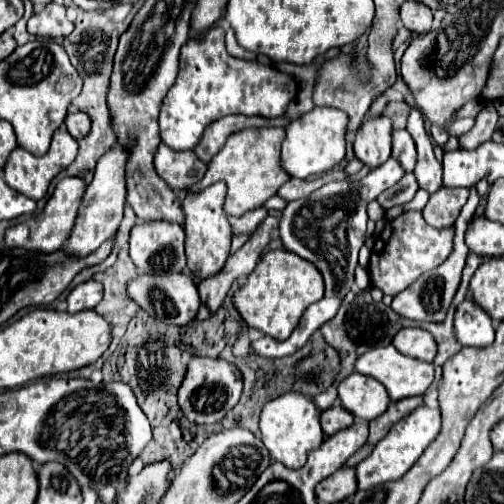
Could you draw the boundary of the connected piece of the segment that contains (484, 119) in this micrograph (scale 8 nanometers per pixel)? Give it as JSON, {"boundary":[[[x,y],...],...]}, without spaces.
{"boundary":[[[492,103],[484,105],[484,109],[476,117],[476,125],[468,133],[464,133],[460,137],[460,147],[464,147],[464,149],[476,149],[478,145],[490,141],[498,117],[500,115],[498,115],[498,111],[494,109]]]}

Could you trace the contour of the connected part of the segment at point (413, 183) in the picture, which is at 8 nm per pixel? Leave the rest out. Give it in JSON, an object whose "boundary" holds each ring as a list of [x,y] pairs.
{"boundary":[[[404,175],[394,187],[386,189],[380,197],[378,197],[378,203],[384,207],[384,209],[392,209],[396,205],[404,205],[408,201],[414,199],[418,191],[418,181],[414,175]]]}

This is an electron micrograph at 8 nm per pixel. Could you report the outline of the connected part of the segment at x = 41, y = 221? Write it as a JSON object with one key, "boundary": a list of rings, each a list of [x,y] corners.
{"boundary":[[[66,177],[62,179],[50,201],[46,203],[44,211],[24,223],[18,223],[14,227],[10,227],[6,231],[6,245],[8,247],[24,247],[24,249],[38,249],[38,251],[44,251],[44,253],[52,253],[56,249],[60,249],[66,241],[66,237],[70,237],[70,229],[74,227],[74,221],[76,221],[76,215],[78,215],[78,207],[82,203],[82,197],[84,197],[84,191],[86,191],[86,183],[80,179],[80,177]]]}

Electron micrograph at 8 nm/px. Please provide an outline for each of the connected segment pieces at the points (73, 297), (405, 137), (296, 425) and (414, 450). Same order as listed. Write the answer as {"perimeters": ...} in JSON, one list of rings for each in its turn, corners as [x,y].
{"perimeters":[[[[90,279],[74,287],[68,295],[68,313],[78,313],[86,309],[94,309],[102,301],[102,283]]],[[[406,129],[392,133],[392,157],[402,165],[404,173],[412,173],[416,165],[416,147]]],[[[286,393],[284,397],[268,401],[260,415],[260,431],[262,431],[262,443],[270,451],[272,461],[282,463],[288,469],[304,467],[310,451],[314,451],[324,439],[320,427],[320,411],[312,403],[312,399],[304,397],[302,393]]],[[[426,405],[416,407],[410,415],[406,415],[396,425],[392,425],[388,435],[374,447],[374,451],[356,465],[358,489],[370,489],[378,483],[386,483],[402,477],[418,461],[418,457],[436,439],[438,433],[440,433],[440,411],[430,409]]]]}

